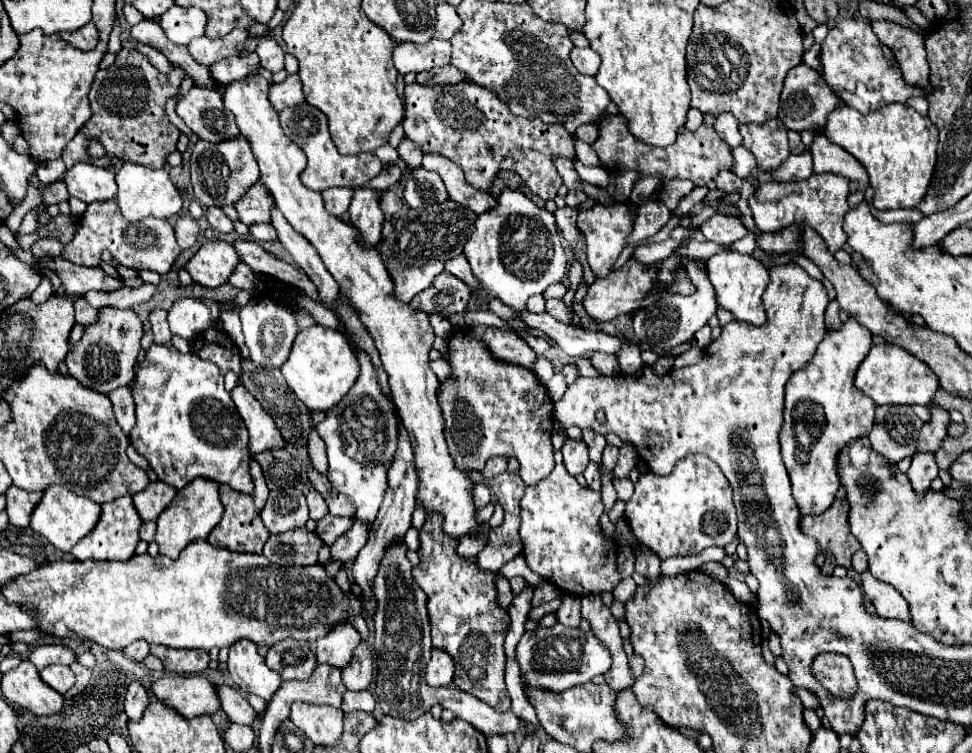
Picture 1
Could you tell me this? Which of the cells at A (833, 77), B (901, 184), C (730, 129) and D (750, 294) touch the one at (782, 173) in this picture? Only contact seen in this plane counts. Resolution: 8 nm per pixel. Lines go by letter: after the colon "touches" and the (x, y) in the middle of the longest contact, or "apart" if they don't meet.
A: apart
B: apart
C: apart
D: apart

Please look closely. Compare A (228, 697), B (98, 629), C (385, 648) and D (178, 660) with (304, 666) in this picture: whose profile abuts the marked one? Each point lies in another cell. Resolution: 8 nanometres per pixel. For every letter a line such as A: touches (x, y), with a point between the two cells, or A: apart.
A: apart
B: touches (293, 639)
C: apart
D: apart

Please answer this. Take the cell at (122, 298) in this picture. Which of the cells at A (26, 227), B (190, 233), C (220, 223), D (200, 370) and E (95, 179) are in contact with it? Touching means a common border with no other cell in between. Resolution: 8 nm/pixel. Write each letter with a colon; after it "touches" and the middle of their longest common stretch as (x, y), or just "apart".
A: apart
B: apart
C: apart
D: apart
E: apart

